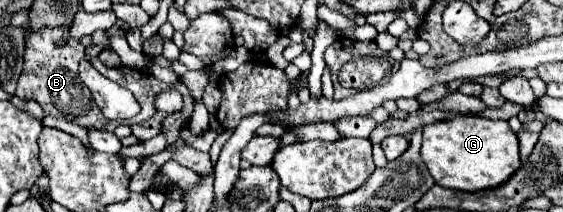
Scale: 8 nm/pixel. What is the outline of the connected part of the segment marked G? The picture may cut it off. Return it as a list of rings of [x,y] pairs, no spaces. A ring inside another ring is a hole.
[[[459,114],[451,120],[423,126],[421,158],[439,186],[477,192],[503,184],[519,168],[519,140],[505,120]]]

